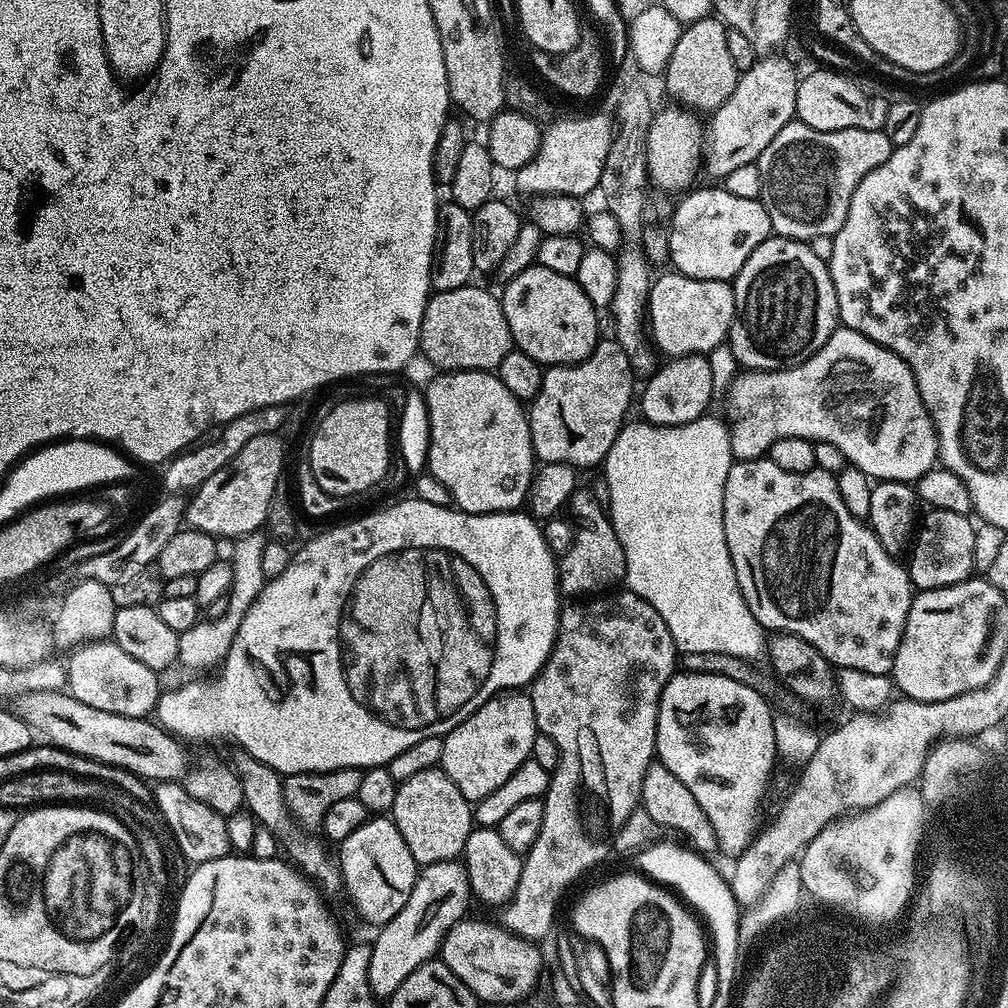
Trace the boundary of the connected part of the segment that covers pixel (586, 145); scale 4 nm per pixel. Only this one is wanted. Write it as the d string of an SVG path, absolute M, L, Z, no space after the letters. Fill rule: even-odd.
M576 116L573 120L553 119L552 123L543 129L540 137L540 149L538 154L521 168L515 169L516 188L520 192L525 192L531 198L540 198L543 196L575 196L585 198L591 192L595 193L600 187L602 178L602 166L606 162L606 154L610 150L610 142L614 124L611 119L604 116Z

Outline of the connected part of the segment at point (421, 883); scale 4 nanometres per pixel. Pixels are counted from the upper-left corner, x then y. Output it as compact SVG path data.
M459 859L425 864L419 869L414 890L406 898L406 906L390 918L390 922L379 925L376 940L371 941L372 953L368 967L368 986L377 1001L387 1001L389 996L418 970L427 960L440 951L444 935L460 920L465 919L468 900L473 897L468 885L468 875Z

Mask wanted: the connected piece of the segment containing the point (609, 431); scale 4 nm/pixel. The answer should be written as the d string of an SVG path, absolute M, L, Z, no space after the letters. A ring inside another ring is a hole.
M614 338L601 339L596 349L576 364L545 367L542 386L527 409L537 461L572 464L577 470L599 465L624 427L628 407L633 407L632 376L630 358Z

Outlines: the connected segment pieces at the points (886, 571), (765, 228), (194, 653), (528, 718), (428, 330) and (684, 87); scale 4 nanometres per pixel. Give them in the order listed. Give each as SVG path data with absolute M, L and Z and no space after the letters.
M767 458L759 460L736 460L730 474L726 474L726 486L722 494L722 522L726 530L726 546L730 550L730 558L734 562L734 574L738 578L738 586L744 595L744 601L750 606L750 614L765 630L779 634L789 632L791 636L810 642L828 659L829 664L837 669L853 668L866 674L882 674L888 676L894 666L896 651L906 626L906 618L910 614L910 606L914 589L912 579L908 577L908 569L900 564L895 555L886 551L873 534L871 527L861 517L855 516L846 508L837 484L837 477L820 468L811 468L806 474L790 474Z
M723 186L691 192L676 204L668 255L671 267L690 278L731 281L752 251L773 235L770 214L766 214L759 200L737 198Z
M252 532L250 535L239 537L233 544L234 552L230 555L230 563L234 570L231 590L228 593L226 614L214 620L201 620L190 630L179 633L177 663L186 668L200 670L214 664L219 665L228 656L230 646L237 636L238 628L245 618L250 606L257 600L267 580L262 571L262 550L265 549L268 538L265 533Z
M505 690L490 697L474 714L448 732L439 767L466 799L475 802L494 794L522 762L529 760L537 735L531 695L524 690Z
M465 286L458 290L432 292L428 305L418 321L420 330L419 351L432 364L437 364L440 370L455 370L458 372L492 372L499 369L502 358L513 351L514 345L510 326L506 326L506 314L502 314L502 306L495 295L491 296L484 288Z
M712 14L696 20L681 31L678 46L674 46L674 54L670 54L670 62L662 73L664 88L676 99L673 101L677 105L708 114L721 108L726 98L734 94L738 73L734 58L730 58L730 50L726 46L727 33L724 21Z

